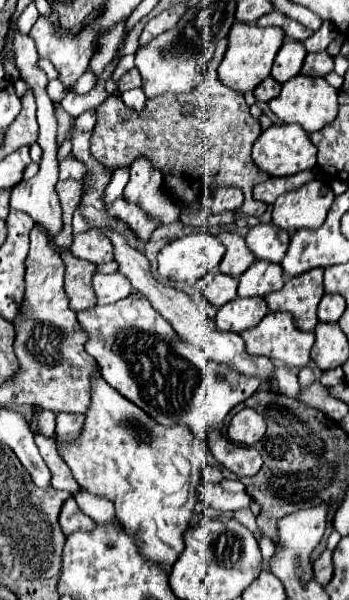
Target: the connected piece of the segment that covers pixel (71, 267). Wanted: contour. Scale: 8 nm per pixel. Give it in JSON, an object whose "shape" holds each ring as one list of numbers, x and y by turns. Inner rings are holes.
{"shape":[[63,254,65,262,65,292,69,296,71,308,75,312,95,306,95,296,91,288,91,276,95,274,95,264,79,258,73,258,71,254]]}

